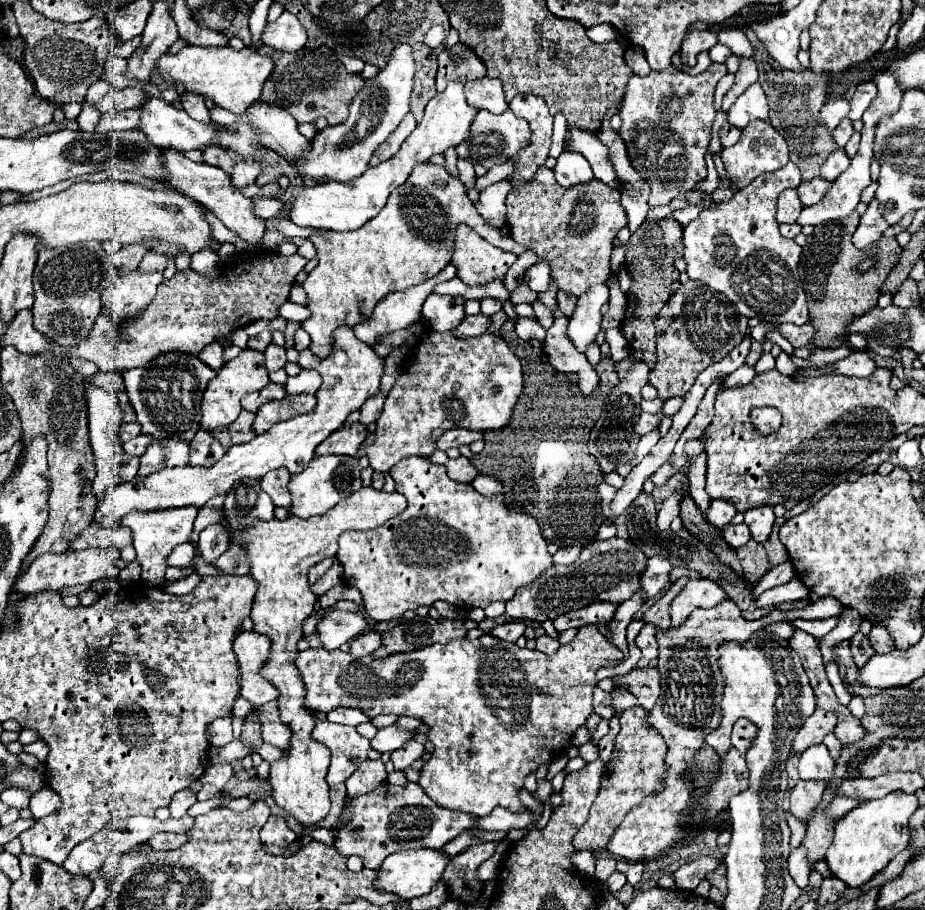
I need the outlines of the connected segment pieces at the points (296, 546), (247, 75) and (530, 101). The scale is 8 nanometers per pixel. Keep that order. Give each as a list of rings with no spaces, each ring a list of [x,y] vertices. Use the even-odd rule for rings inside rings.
[[[369,486],[341,500],[327,514],[307,520],[289,516],[285,520],[275,518],[271,522],[257,522],[249,530],[241,530],[241,538],[237,538],[247,546],[251,576],[257,580],[257,594],[251,610],[253,630],[271,640],[271,654],[261,668],[261,674],[279,690],[279,716],[281,722],[291,728],[291,746],[283,752],[279,762],[271,764],[269,794],[287,816],[297,818],[305,826],[323,820],[331,808],[329,786],[325,782],[331,754],[327,746],[311,738],[315,720],[311,716],[313,712],[303,704],[305,684],[295,666],[297,642],[303,638],[303,622],[313,614],[313,606],[317,602],[307,582],[307,570],[313,564],[337,554],[337,538],[345,530],[373,530],[385,524],[389,518],[401,514],[405,506],[407,500],[399,492],[383,492]]]
[[[185,46],[179,54],[163,54],[157,62],[157,68],[153,70],[153,76],[157,78],[159,88],[175,86],[175,82],[181,82],[181,86],[187,92],[197,92],[201,96],[213,98],[217,106],[231,110],[235,114],[245,112],[247,106],[259,100],[265,80],[273,72],[273,60],[269,56],[261,56],[251,48],[233,50],[231,46],[215,46],[215,48],[199,48],[199,46]],[[163,74],[171,76],[171,84],[163,82]]]
[[[533,94],[515,96],[509,102],[509,108],[519,118],[525,118],[531,128],[529,146],[521,148],[521,152],[517,152],[515,156],[509,158],[515,164],[515,174],[509,176],[509,182],[511,182],[511,190],[517,190],[517,186],[523,186],[525,182],[529,182],[529,178],[533,178],[535,170],[539,170],[549,156],[553,134],[553,116],[549,114],[547,104]]]

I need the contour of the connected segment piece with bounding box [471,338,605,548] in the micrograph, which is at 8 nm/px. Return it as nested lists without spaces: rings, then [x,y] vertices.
[[[507,338],[507,340],[509,348],[519,356],[523,364],[525,388],[513,408],[511,420],[501,430],[485,432],[485,450],[479,456],[473,456],[471,464],[477,468],[479,474],[493,476],[503,484],[505,506],[531,514],[539,520],[541,534],[547,542],[553,542],[559,548],[587,546],[597,538],[597,530],[605,520],[601,508],[597,508],[599,506],[597,486],[603,482],[603,472],[595,456],[589,454],[587,450],[589,430],[601,416],[605,396],[601,394],[601,390],[595,396],[583,396],[581,390],[567,380],[567,374],[557,372],[549,364],[541,348],[531,348],[529,342],[523,342],[519,338],[513,340]]]

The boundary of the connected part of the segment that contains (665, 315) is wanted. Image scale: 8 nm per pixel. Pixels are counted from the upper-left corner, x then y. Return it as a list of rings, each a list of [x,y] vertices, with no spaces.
[[[697,280],[683,282],[655,318],[657,364],[649,372],[649,384],[657,388],[661,400],[683,396],[693,386],[697,374],[729,354],[747,330],[747,318],[723,294],[713,294],[713,290]]]

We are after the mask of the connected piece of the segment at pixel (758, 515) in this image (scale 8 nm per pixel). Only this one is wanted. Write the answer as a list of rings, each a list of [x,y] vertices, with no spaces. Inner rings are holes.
[[[759,506],[759,508],[747,510],[745,512],[745,524],[749,526],[753,540],[759,544],[765,544],[771,530],[773,530],[773,524],[775,524],[773,508],[771,506]]]

